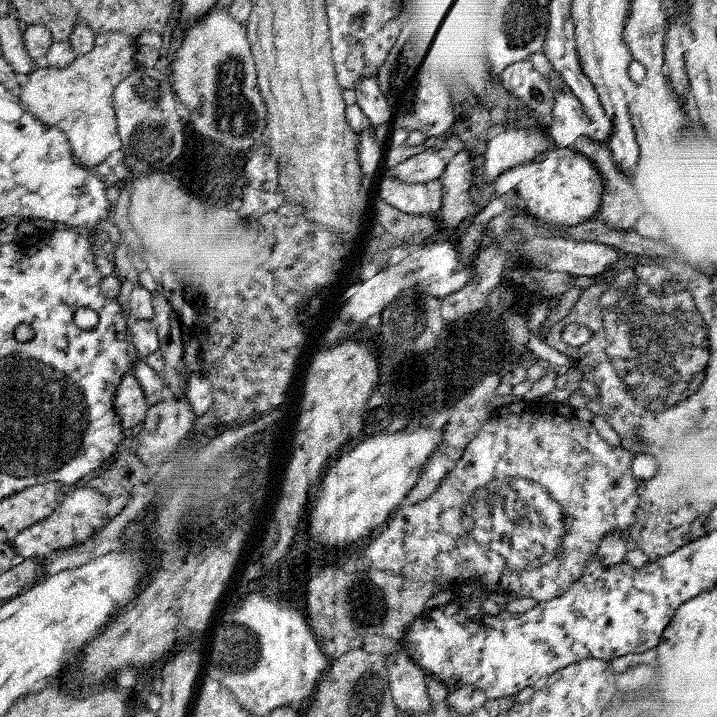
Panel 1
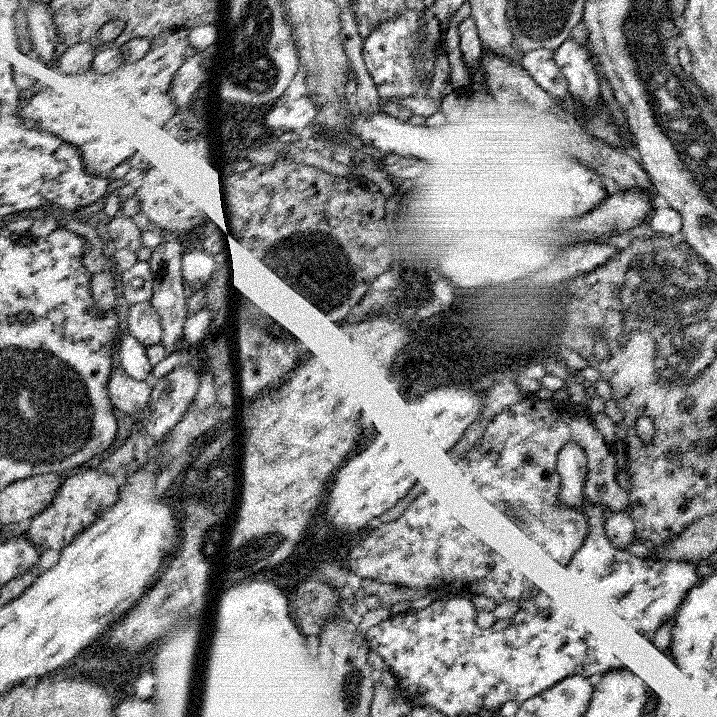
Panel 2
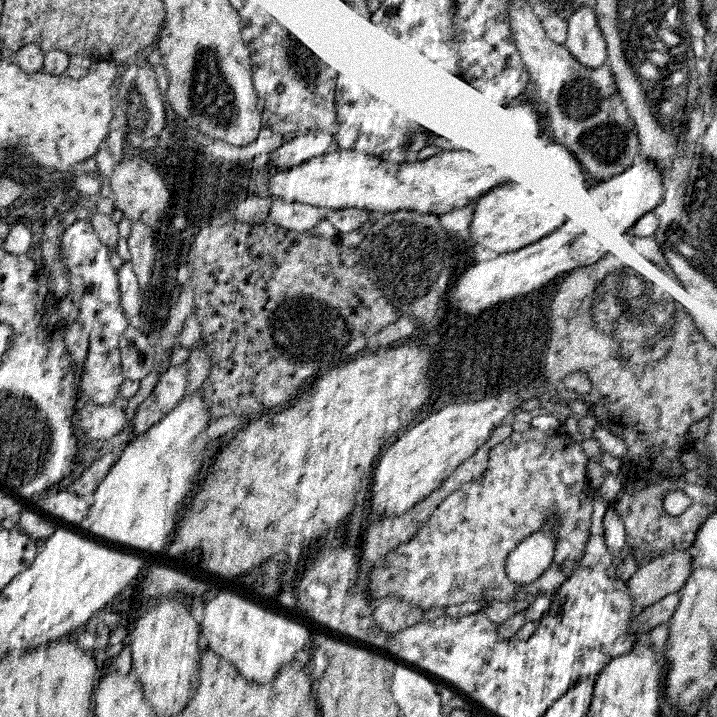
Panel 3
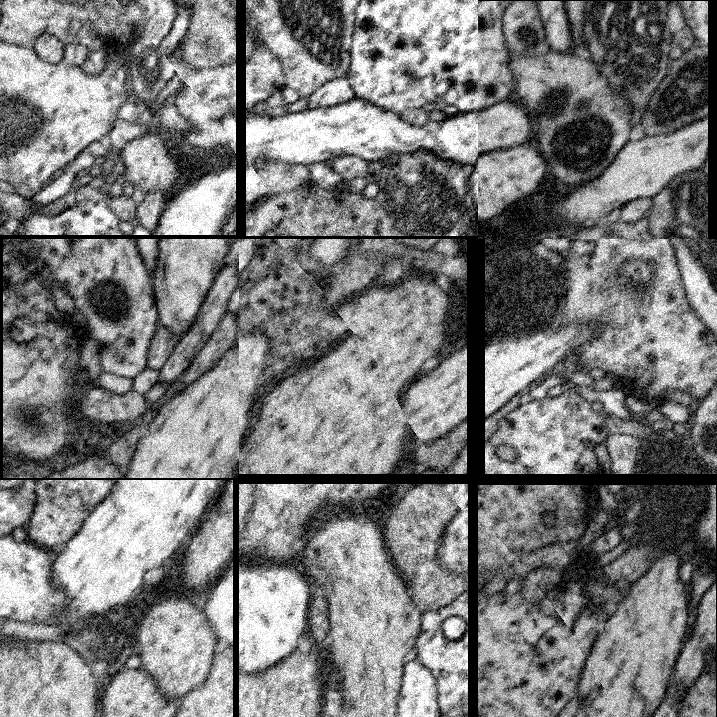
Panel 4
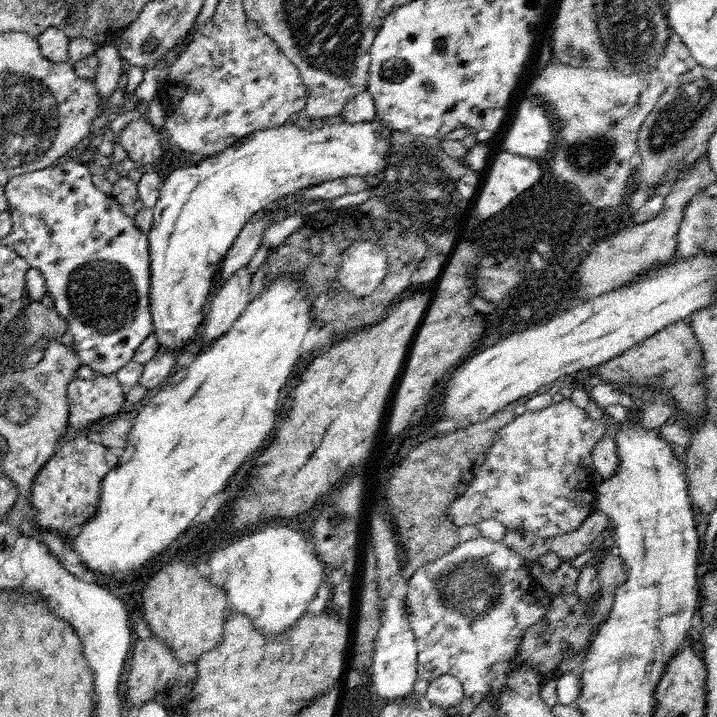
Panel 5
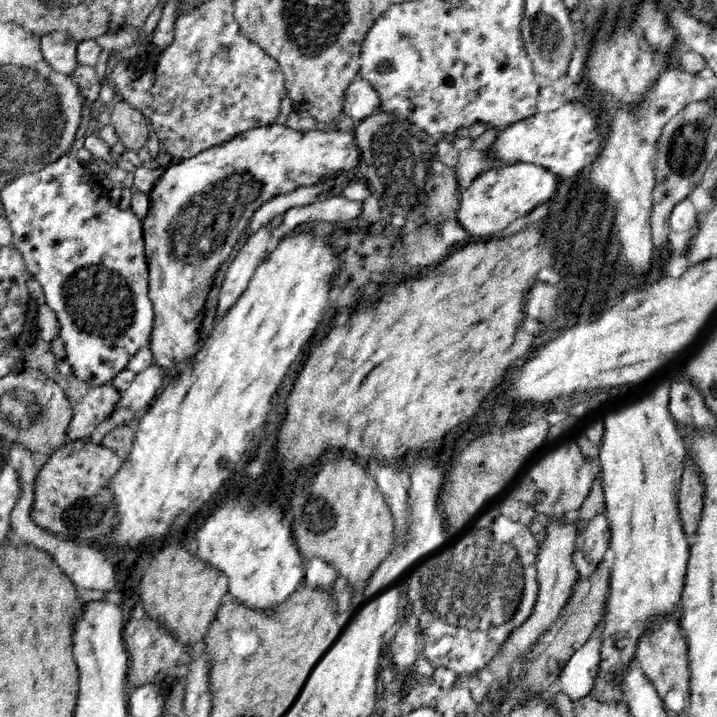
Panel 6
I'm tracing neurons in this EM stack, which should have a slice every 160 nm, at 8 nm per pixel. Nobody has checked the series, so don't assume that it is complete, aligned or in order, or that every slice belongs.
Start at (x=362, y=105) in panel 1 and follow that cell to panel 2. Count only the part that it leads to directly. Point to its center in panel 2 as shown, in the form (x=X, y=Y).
(x=397, y=62)

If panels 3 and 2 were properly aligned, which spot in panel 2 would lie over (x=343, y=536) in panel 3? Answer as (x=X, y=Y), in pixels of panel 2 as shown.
(x=333, y=516)

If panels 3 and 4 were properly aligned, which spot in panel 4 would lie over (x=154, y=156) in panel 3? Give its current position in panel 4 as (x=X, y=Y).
(x=173, y=142)

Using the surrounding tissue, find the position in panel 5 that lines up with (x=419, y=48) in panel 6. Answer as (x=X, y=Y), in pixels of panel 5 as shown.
(x=433, y=49)

